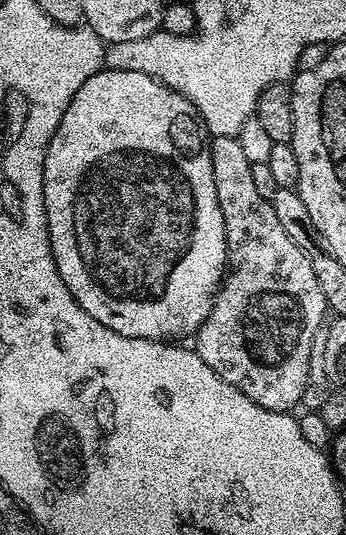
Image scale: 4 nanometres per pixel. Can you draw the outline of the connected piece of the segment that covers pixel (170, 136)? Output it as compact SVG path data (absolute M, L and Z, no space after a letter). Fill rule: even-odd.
M108 68L96 72L87 78L87 82L83 82L83 86L79 86L43 158L43 202L55 266L59 270L59 278L63 278L75 302L79 302L79 306L83 306L83 310L87 310L95 322L103 322L103 326L127 338L177 342L182 339L180 336L192 337L196 334L207 314L211 314L211 306L227 271L229 251L225 241L223 210L219 210L219 197L215 195L215 173L211 170L211 137L197 115L195 106L191 106L184 94L151 78L145 70L136 72L133 68Z

